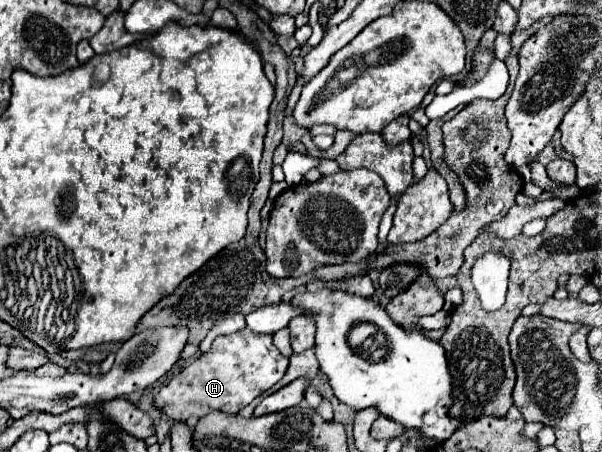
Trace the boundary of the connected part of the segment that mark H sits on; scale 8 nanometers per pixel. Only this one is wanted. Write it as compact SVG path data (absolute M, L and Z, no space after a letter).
M245 326L235 334L215 338L209 352L201 354L191 366L173 376L169 384L153 396L153 406L163 412L163 420L173 422L185 422L189 416L203 418L213 410L235 414L279 382L288 365L289 360L281 356L273 344L273 334L257 334Z

